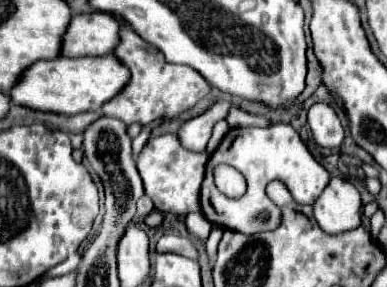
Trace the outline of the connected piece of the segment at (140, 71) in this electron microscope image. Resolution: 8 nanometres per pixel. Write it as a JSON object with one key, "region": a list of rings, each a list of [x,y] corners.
{"region":[[[121,27],[119,29],[119,45],[113,51],[115,57],[129,69],[131,79],[129,83],[115,95],[111,101],[107,101],[101,107],[101,113],[107,117],[115,117],[125,121],[127,125],[131,123],[151,123],[157,117],[167,117],[175,119],[183,111],[191,109],[199,99],[209,95],[209,83],[189,65],[171,65],[165,61],[163,53],[143,41],[131,27]]]}

